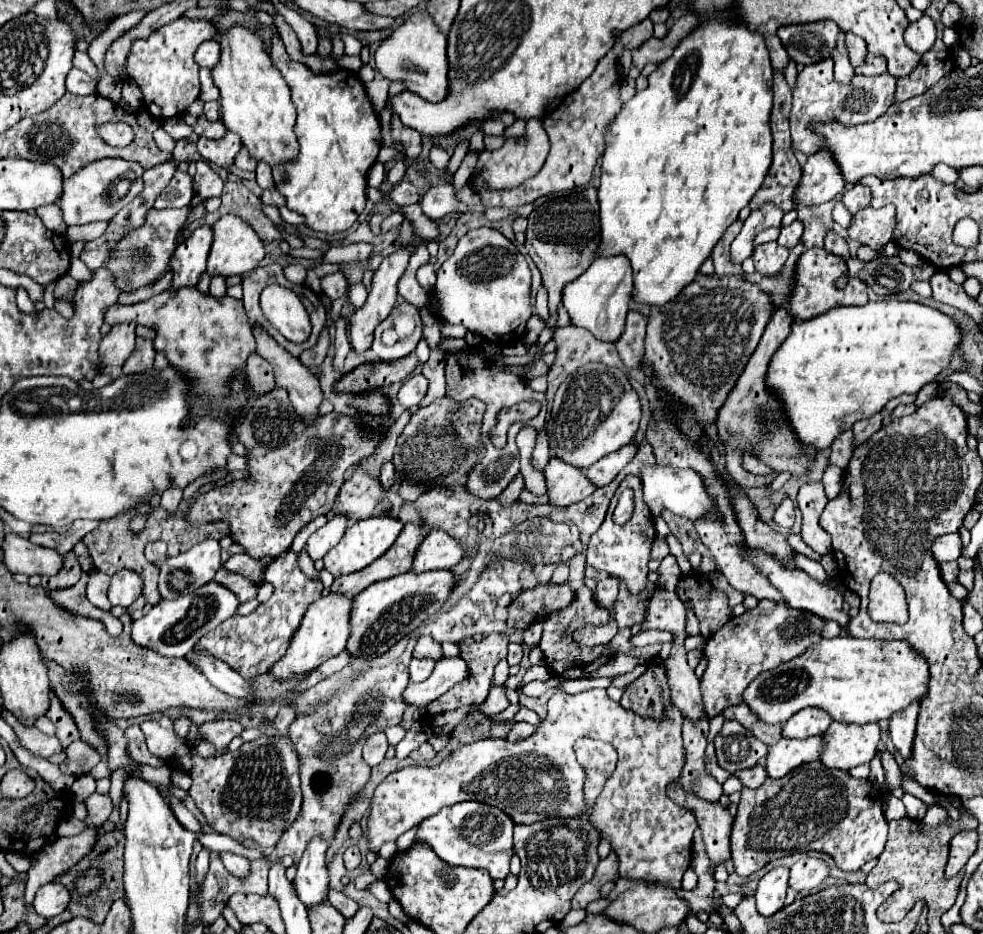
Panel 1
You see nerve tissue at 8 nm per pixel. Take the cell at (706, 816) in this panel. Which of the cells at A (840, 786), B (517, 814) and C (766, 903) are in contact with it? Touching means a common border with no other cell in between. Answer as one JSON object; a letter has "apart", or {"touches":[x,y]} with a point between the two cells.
{"A":{"touches":[729,837]},"B":{"touches":[680,805]},"C":"apart"}

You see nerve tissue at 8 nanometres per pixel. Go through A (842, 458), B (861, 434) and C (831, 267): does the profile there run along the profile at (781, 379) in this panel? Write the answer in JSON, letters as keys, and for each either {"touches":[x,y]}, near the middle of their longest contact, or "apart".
{"A":{"touches":[838,434]},"B":{"touches":[864,418]},"C":{"touches":[831,309]}}

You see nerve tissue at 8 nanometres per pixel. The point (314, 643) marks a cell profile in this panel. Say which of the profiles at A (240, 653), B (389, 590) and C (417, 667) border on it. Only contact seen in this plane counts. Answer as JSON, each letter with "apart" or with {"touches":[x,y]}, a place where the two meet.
{"A":{"touches":[293,632]},"B":{"touches":[349,623]},"C":"apart"}

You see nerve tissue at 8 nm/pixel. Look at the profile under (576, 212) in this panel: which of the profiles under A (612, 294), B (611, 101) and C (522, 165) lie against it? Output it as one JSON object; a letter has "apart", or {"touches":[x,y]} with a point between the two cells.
{"A":{"touches":[576,278]},"B":{"touches":[573,189]},"C":"apart"}

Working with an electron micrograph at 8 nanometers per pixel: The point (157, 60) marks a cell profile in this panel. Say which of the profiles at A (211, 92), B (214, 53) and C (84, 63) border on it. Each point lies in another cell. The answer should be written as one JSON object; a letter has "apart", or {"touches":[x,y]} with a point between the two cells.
{"A":{"touches":[200,82]},"B":{"touches":[196,50]},"C":"apart"}

